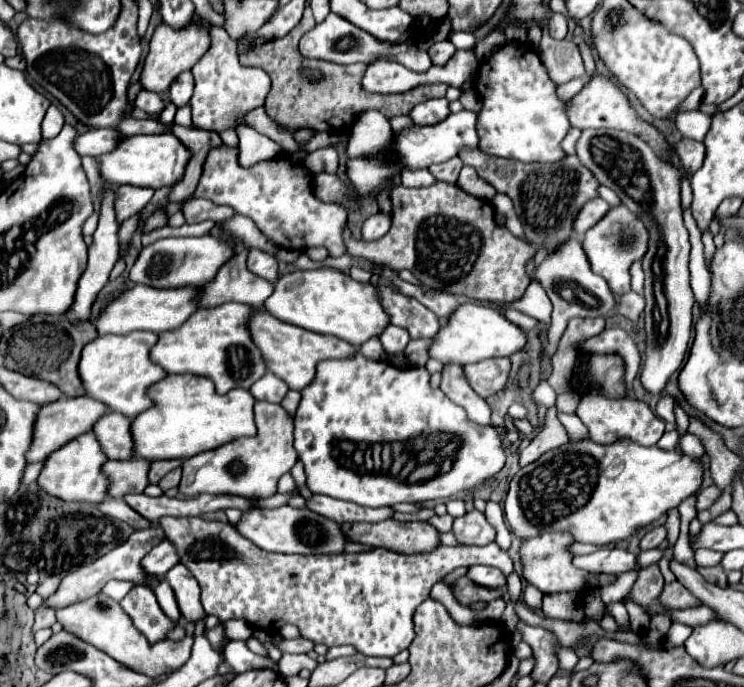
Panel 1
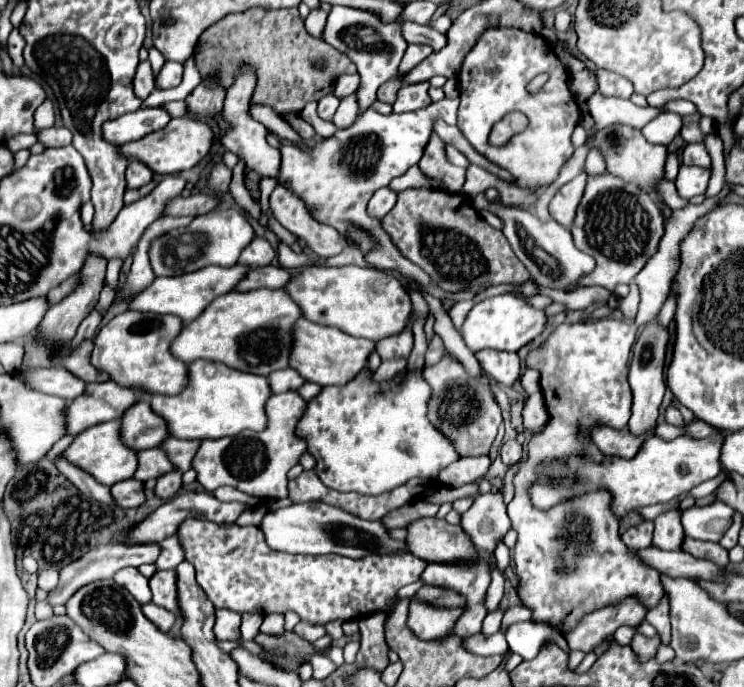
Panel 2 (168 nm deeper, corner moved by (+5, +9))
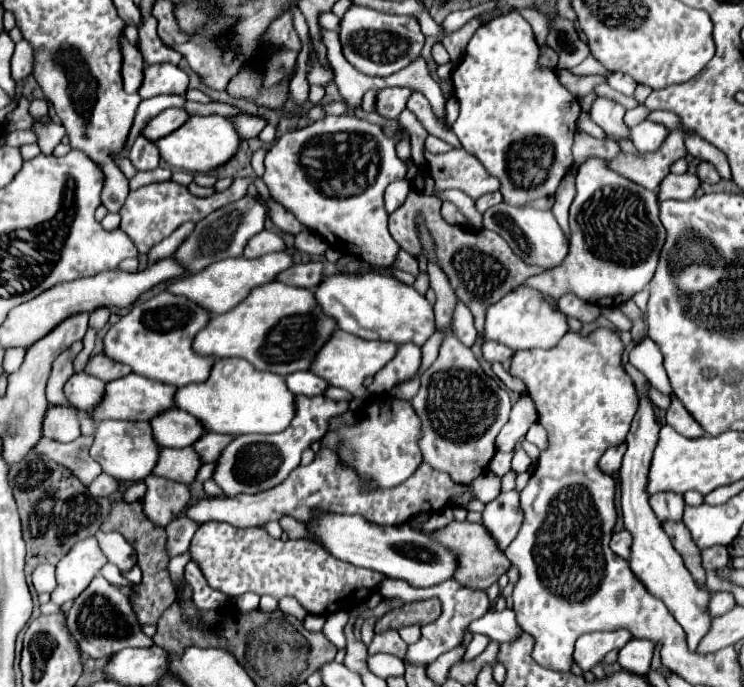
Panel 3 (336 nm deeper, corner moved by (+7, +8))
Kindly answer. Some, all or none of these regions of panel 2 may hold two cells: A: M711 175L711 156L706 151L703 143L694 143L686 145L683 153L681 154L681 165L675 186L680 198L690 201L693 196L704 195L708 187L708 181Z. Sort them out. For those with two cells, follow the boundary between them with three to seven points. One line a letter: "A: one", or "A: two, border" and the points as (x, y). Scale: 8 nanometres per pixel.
A: two, border (681, 165), (697, 165), (710, 169)

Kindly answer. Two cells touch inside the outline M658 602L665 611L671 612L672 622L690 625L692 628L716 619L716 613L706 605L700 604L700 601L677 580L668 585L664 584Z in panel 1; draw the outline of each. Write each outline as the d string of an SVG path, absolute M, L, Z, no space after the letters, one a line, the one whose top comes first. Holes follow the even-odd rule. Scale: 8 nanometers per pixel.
M677 580L668 585L664 584L658 602L669 612L700 605L700 601Z
M700 604L686 609L674 610L671 612L671 617L672 622L676 621L679 624L690 625L690 627L694 628L697 625L716 619L716 613L713 613L713 610L706 605Z

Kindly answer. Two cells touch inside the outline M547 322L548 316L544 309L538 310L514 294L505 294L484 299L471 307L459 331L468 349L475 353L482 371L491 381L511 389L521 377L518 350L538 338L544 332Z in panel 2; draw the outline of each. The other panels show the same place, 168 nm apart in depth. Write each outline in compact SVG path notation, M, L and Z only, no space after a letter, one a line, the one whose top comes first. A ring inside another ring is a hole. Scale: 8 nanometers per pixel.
M505 294L484 299L471 307L459 331L466 346L473 353L485 349L517 353L544 332L547 322L548 316L544 309L538 310L524 298L518 298L514 294Z
M485 349L475 352L475 356L482 371L491 378L491 381L499 383L506 389L511 389L521 377L521 363L517 353Z

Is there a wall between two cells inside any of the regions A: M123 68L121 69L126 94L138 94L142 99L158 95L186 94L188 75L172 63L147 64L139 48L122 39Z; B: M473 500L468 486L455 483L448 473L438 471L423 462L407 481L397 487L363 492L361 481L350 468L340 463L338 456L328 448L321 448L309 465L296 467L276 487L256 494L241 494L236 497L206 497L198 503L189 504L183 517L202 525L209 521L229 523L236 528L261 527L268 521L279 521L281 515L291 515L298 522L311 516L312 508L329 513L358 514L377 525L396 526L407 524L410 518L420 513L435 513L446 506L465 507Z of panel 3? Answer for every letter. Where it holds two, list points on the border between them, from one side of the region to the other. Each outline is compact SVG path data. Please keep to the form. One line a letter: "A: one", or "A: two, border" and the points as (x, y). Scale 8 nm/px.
A: two, border (147, 64), (143, 69), (143, 80), (137, 93)
B: one

